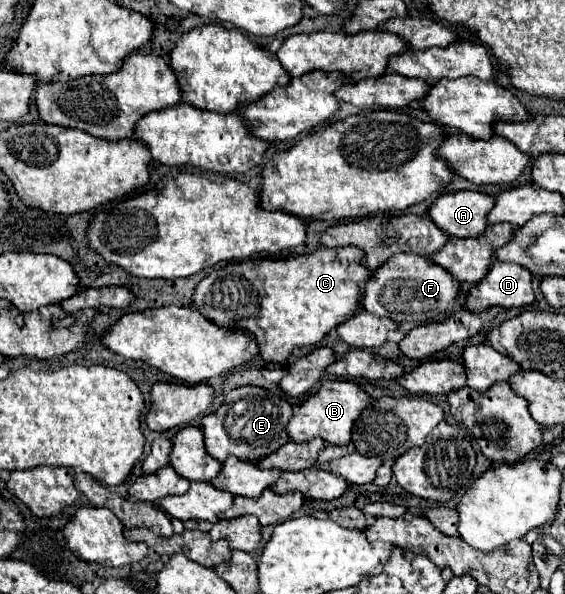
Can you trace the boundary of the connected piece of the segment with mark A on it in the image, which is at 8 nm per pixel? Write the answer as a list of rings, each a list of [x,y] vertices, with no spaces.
[[[447,192],[429,208],[433,222],[455,238],[477,238],[485,234],[487,214],[493,210],[495,196],[483,192]]]

